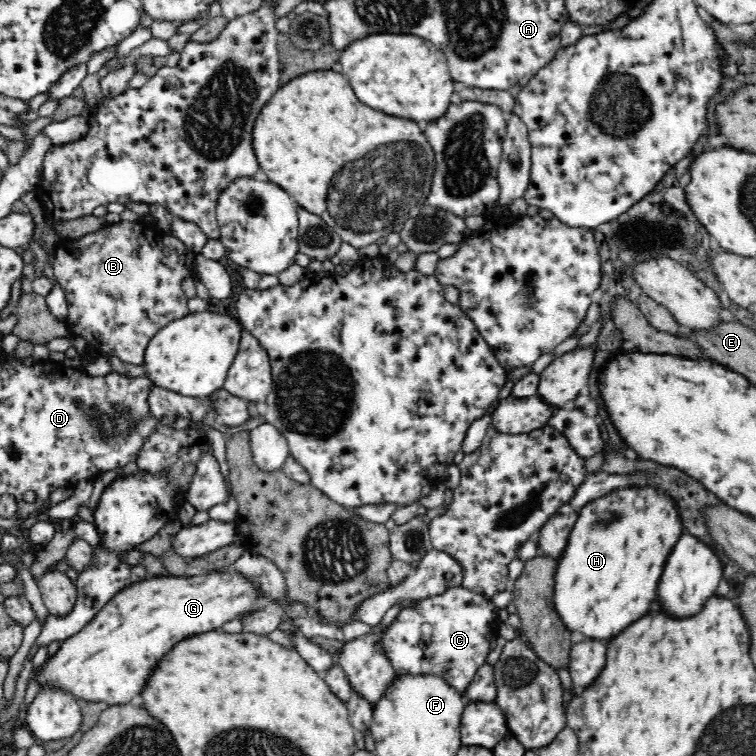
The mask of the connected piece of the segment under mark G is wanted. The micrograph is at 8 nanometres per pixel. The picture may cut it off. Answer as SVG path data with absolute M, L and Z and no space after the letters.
M210 572L208 574L196 575L193 577L183 576L162 576L135 579L135 581L128 586L125 586L106 606L94 616L94 618L76 634L65 638L60 642L60 646L52 656L44 660L44 664L40 664L40 668L36 668L34 673L32 671L32 680L39 686L38 695L45 692L62 693L62 695L72 696L78 698L80 703L86 704L101 704L108 707L116 707L129 704L136 701L136 696L142 692L142 684L146 684L146 672L150 672L150 664L154 664L154 660L158 660L158 656L162 656L162 652L166 652L166 648L172 648L178 640L182 640L182 636L194 634L194 632L208 632L210 628L220 628L225 622L236 619L240 614L251 610L251 605L259 598L258 588L238 573L224 574L221 572Z

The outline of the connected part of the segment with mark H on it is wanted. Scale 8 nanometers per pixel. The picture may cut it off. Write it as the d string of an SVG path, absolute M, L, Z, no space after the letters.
M627 488L591 500L579 509L574 526L566 538L562 556L555 562L553 601L554 612L568 632L578 632L585 639L612 640L622 634L632 622L650 612L656 596L658 576L662 574L666 558L682 535L678 512L670 498L652 488Z

